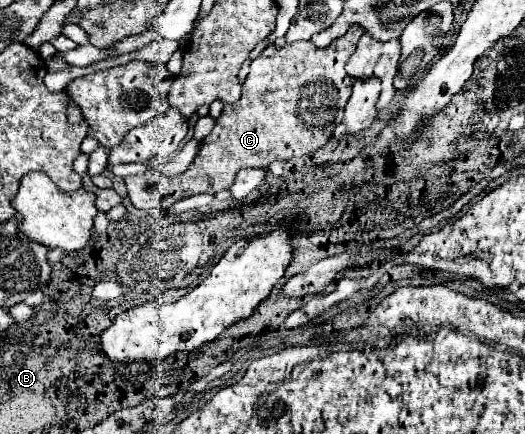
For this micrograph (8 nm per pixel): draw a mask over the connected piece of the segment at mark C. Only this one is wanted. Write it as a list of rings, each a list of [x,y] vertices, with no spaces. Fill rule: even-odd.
[[[352,25],[346,35],[324,49],[316,49],[312,41],[298,41],[286,43],[272,57],[256,57],[250,61],[242,97],[222,109],[212,133],[200,143],[196,159],[184,173],[166,177],[158,171],[148,171],[146,175],[130,175],[124,179],[132,205],[138,209],[168,209],[184,197],[228,189],[234,175],[244,167],[264,169],[272,161],[302,157],[322,149],[334,135],[334,129],[318,129],[322,117],[310,117],[302,109],[302,85],[312,85],[312,89],[330,89],[334,85],[334,101],[348,101],[354,79],[346,73],[344,65],[362,33],[364,29],[360,25]],[[326,53],[330,59],[326,59]]]

